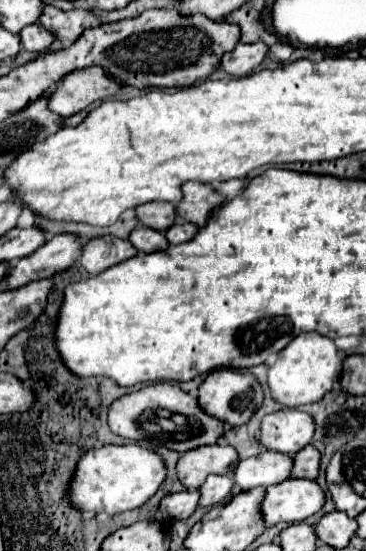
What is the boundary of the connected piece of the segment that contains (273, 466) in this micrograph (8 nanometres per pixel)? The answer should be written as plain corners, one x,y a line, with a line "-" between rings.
263,451
255,457
243,459
233,473
235,483
241,489
253,489
253,487
269,487
283,483
291,479
293,469
293,457
279,451

